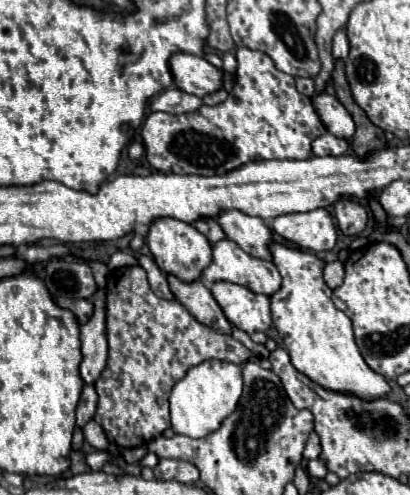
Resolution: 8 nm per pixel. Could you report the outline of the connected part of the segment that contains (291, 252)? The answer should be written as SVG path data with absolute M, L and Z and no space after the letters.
M274 243L270 251L274 265L282 275L280 291L270 297L272 321L278 329L284 349L290 353L292 365L324 389L352 393L354 397L364 397L364 401L386 397L390 393L386 377L374 373L366 365L354 341L352 321L332 303L332 289L322 279L324 263L310 251L290 249L278 243Z

